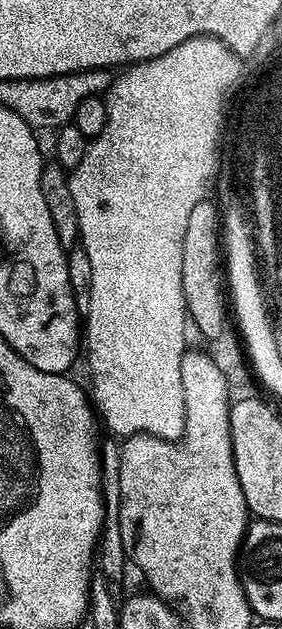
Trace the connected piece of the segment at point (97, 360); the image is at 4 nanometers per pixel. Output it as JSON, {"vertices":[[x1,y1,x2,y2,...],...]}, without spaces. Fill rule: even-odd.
{"vertices":[[194,36,181,46,173,46,165,54,140,64,124,67,112,79,111,87,105,93,107,101,107,121,105,130,88,143,85,158,70,169,67,185,69,194,73,194,73,206,77,206,77,222,79,223,79,239,81,246,88,252,92,266,92,297,89,312,85,317,85,356,91,367,91,388,89,396,93,401,94,411,98,419,107,423,107,428,119,438,135,436,138,432,148,432,150,436,159,436,163,440,178,441,185,430,185,386,181,386,181,362,183,353,188,351,187,328,189,332,189,317,187,303,181,286,181,258,183,257,183,239,189,226,189,214,193,214,193,206,208,195,207,187,212,187,216,179,216,167,221,151,221,133,223,125,219,116,219,101,221,90,227,89,228,84,235,78,236,64,228,52,219,47,215,41,205,36]]}

